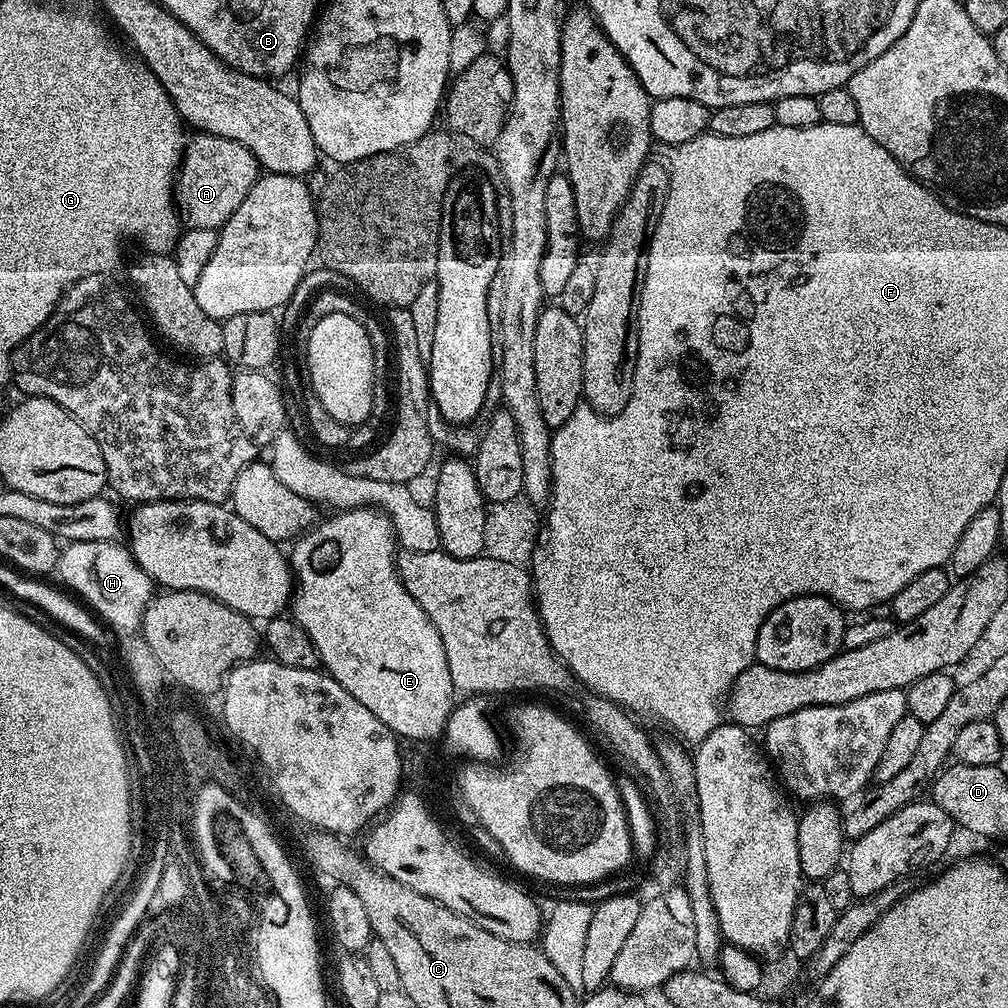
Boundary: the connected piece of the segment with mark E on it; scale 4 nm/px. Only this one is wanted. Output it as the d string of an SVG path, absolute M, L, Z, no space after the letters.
M351 508L348 512L337 511L329 516L332 516L329 520L321 519L291 545L293 548L292 552L290 551L290 571L294 577L294 591L290 601L290 615L304 627L306 634L310 634L320 655L323 671L333 676L346 690L350 690L350 694L354 694L354 698L358 698L358 702L362 702L362 706L366 706L370 714L377 716L390 731L396 733L397 737L435 741L435 736L440 738L445 735L448 716L451 715L454 707L450 666L446 662L446 650L442 646L442 638L438 638L438 630L434 630L434 622L426 618L426 610L422 610L422 606L418 606L418 602L410 598L410 590L402 586L400 573L396 567L398 541L390 518L386 513L374 508Z

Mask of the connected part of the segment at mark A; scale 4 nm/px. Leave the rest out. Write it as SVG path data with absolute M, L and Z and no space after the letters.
M197 131L195 135L184 145L184 157L180 160L180 171L174 181L174 203L187 227L219 230L230 214L242 206L242 198L250 194L250 186L260 179L262 169L254 154L250 154L242 142L209 132Z

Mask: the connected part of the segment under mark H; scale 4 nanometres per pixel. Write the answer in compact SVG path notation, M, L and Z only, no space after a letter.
M115 540L94 542L68 542L60 549L60 561L56 564L58 576L64 579L63 587L71 590L109 629L121 628L121 633L137 631L144 611L154 595L154 582L138 566L131 551Z

